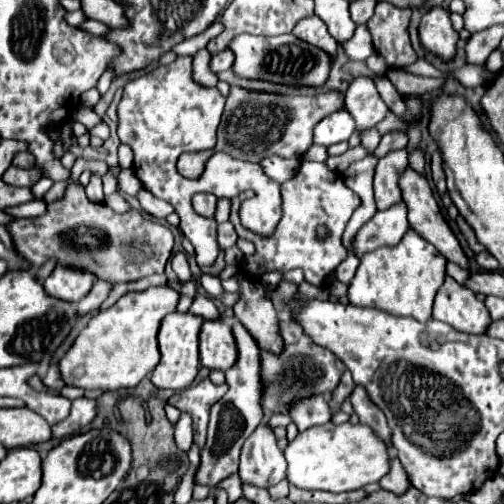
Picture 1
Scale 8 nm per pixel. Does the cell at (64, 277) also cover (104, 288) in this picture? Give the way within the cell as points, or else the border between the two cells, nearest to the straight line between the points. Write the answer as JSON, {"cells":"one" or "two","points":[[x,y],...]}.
{"cells":"two","points":[[76,305],[84,297],[86,297],[86,295],[88,295],[96,281]]}

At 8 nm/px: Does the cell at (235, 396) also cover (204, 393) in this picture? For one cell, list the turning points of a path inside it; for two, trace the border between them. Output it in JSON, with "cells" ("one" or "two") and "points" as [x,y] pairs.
{"cells":"two","points":[[201,450],[204,448],[204,445],[207,441],[207,428],[209,425],[209,416],[211,408],[226,394],[226,384]]}

